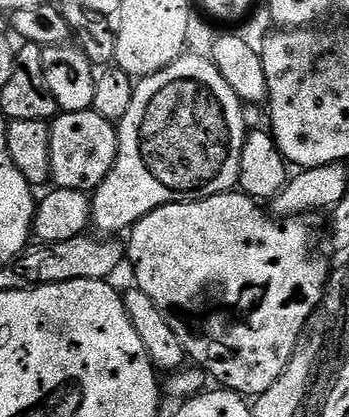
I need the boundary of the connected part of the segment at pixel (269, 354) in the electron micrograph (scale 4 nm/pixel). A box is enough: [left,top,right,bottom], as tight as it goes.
[125,191,329,399]

